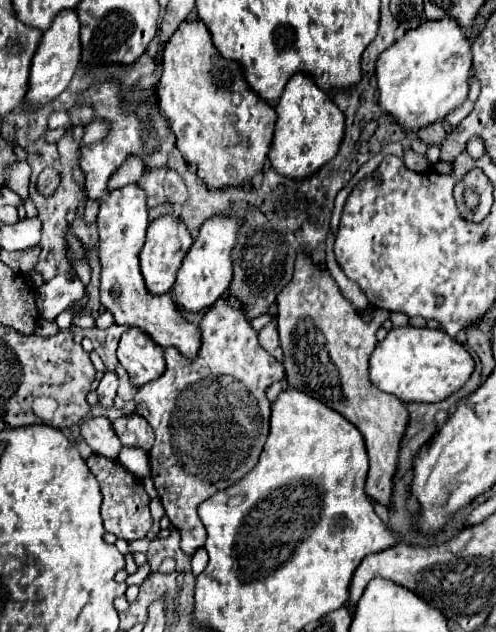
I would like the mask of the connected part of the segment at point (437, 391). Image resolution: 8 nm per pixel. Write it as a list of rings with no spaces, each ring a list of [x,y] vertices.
[[[413,326],[393,328],[373,350],[369,364],[373,386],[395,394],[401,402],[443,402],[457,392],[475,370],[471,354],[447,332]]]

